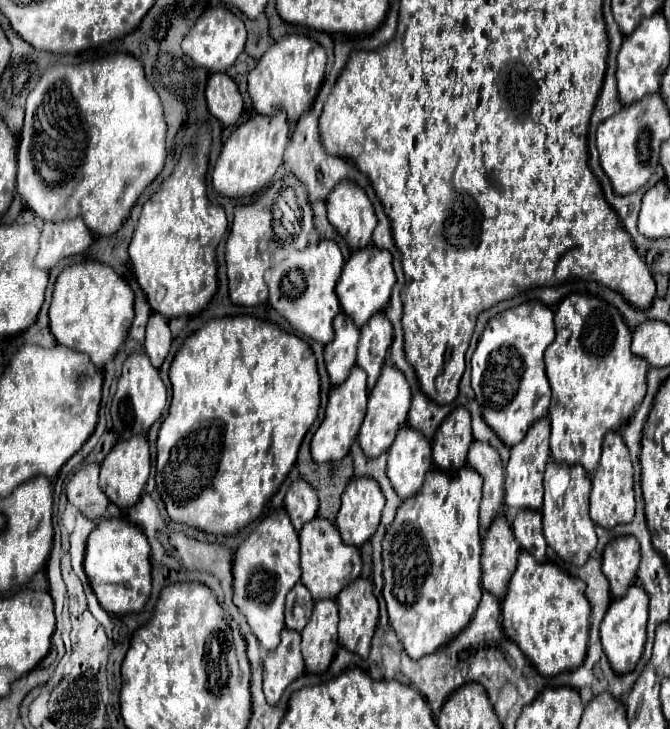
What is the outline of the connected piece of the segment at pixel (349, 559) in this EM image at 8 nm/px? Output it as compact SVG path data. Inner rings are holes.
M314 518L304 524L300 530L300 564L302 564L302 578L300 582L308 588L314 600L336 600L336 596L354 582L362 572L362 560L356 546L348 546L342 542L338 528L324 518Z

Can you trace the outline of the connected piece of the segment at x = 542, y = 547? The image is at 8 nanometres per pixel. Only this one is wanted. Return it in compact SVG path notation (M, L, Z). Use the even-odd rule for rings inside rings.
M520 510L512 522L512 532L522 550L530 552L538 562L546 562L546 540L542 536L542 514L538 510Z

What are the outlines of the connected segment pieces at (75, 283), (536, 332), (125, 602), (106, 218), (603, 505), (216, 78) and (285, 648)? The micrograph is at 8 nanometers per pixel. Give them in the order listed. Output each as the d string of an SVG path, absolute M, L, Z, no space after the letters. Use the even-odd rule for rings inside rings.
M82 262L62 270L54 284L50 304L50 332L66 348L78 348L102 370L124 344L134 318L132 288L106 264Z
M540 300L496 314L484 328L472 356L472 388L482 410L484 422L504 440L506 446L518 444L528 428L548 416L550 384L544 372L544 350L554 342L554 314Z
M112 518L112 520L100 520L94 532L90 534L88 546L86 546L86 560L84 560L86 576L90 580L90 586L102 604L106 612L114 616L142 612L150 592L150 544L144 536L144 532L128 522L126 518Z
M110 54L94 62L50 66L26 98L24 128L18 144L16 190L28 208L46 222L82 216L94 236L112 236L128 218L144 188L166 162L166 122L158 94L146 80L142 64L130 54Z
M610 432L604 438L602 460L598 470L592 476L592 492L590 492L590 516L602 528L614 528L618 524L628 524L634 520L634 488L632 488L634 468L630 462L628 446L624 444L618 432Z
M212 74L206 84L206 104L210 114L224 126L234 126L244 110L236 82L228 74Z
M284 628L280 646L264 660L264 694L268 704L278 704L282 692L304 674L300 654L300 634Z

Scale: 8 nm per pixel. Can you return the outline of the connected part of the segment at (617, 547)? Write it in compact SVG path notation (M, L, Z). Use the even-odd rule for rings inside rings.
M620 536L604 548L602 572L610 582L610 592L614 598L626 594L626 590L636 582L638 564L640 544L632 536Z

